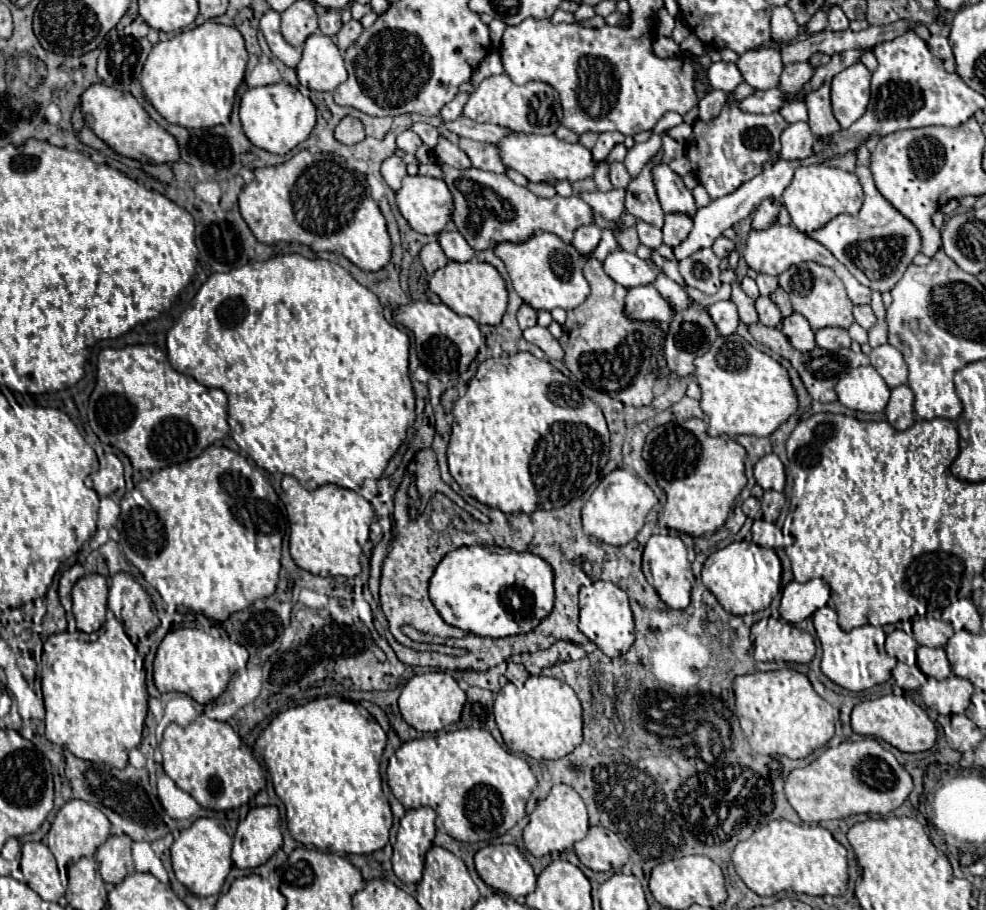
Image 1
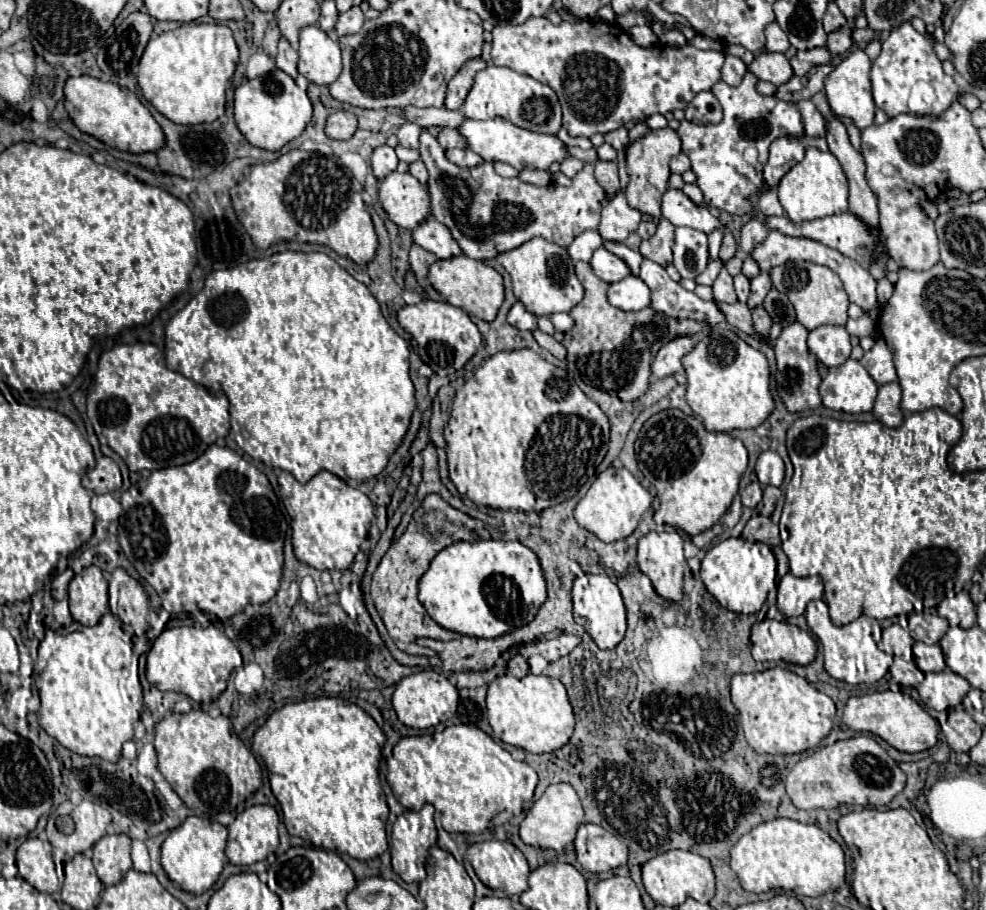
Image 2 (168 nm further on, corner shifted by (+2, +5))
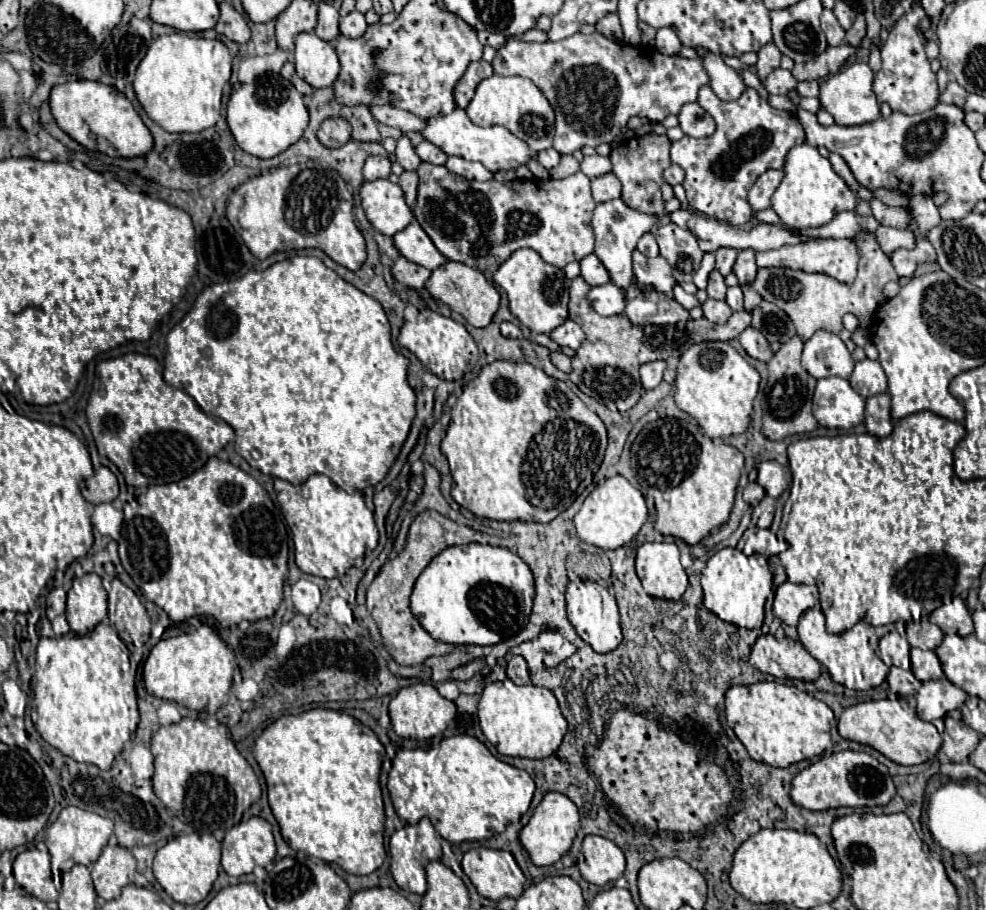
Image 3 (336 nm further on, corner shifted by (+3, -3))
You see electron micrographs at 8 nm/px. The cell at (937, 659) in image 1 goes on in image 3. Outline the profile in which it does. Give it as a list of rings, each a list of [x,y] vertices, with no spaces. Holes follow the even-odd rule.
[[[912,648],[910,650],[910,660],[912,660],[912,672],[918,680],[932,680],[932,678],[944,678],[940,660],[934,650],[920,650]]]

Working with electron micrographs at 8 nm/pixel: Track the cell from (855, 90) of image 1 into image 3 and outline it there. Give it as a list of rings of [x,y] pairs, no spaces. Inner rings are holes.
[[[854,62],[852,66],[844,68],[842,72],[830,76],[826,82],[820,84],[818,100],[822,108],[830,112],[834,122],[840,126],[856,126],[856,124],[874,122],[880,116],[880,106],[872,90],[872,82],[874,82],[874,72],[870,70],[870,66],[864,62]]]

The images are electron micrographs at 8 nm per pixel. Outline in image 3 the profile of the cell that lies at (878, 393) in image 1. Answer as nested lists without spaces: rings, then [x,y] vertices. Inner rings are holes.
[[[822,378],[812,396],[812,414],[824,428],[848,430],[864,420],[866,400],[844,378]]]

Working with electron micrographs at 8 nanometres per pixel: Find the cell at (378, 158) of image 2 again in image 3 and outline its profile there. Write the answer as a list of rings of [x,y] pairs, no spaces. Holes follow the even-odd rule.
[[[370,156],[366,158],[364,162],[364,168],[362,168],[362,174],[364,174],[364,180],[378,180],[378,178],[388,178],[390,176],[390,160],[384,158],[384,156]]]

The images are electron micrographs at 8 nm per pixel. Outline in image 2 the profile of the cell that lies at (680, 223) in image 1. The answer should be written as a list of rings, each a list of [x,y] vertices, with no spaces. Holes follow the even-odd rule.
[[[661,218],[655,236],[643,240],[639,252],[641,256],[665,266],[673,258],[673,252],[671,252],[673,244],[675,244],[675,226],[671,226],[671,222],[667,222],[665,218]]]

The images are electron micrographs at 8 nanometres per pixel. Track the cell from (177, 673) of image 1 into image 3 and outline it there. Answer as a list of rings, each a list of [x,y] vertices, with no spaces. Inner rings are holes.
[[[202,626],[202,632],[160,640],[144,662],[144,684],[146,690],[156,698],[172,700],[188,710],[214,714],[228,702],[234,670],[234,652],[210,626]]]

